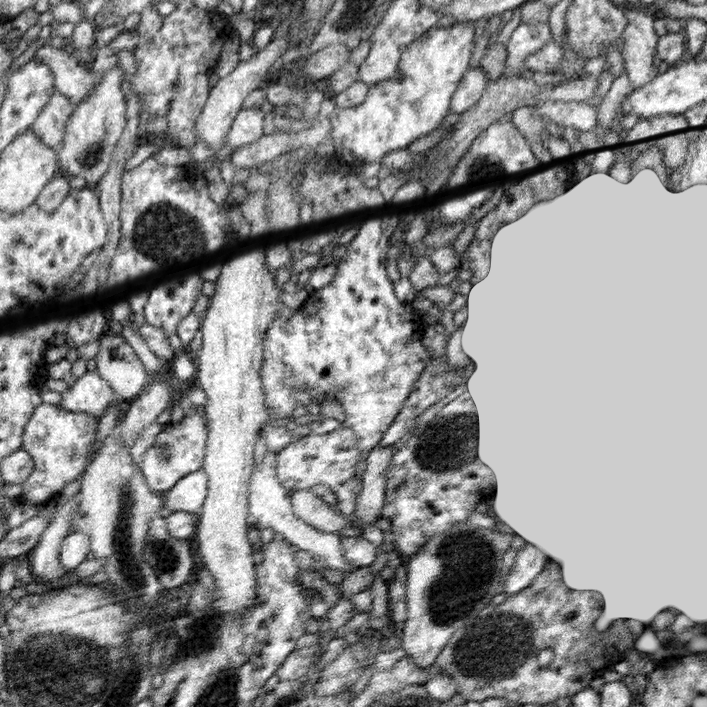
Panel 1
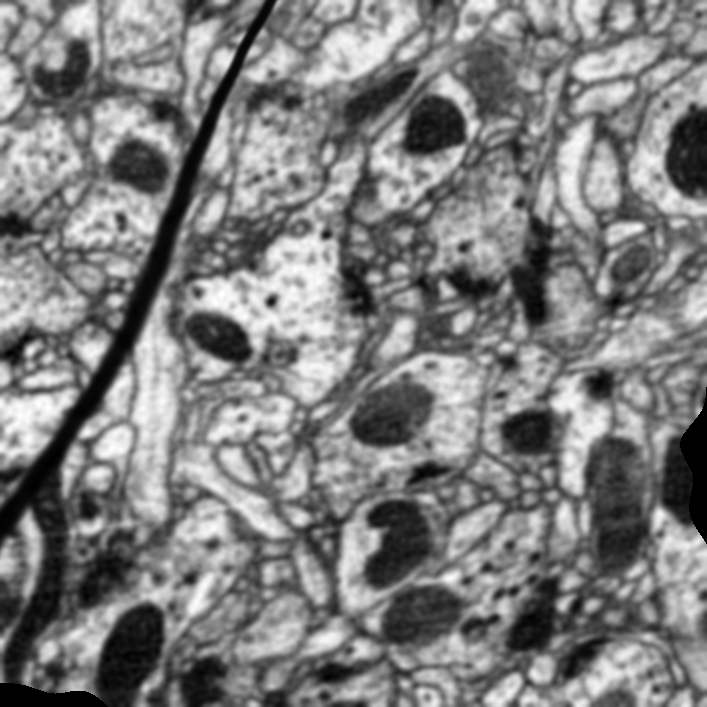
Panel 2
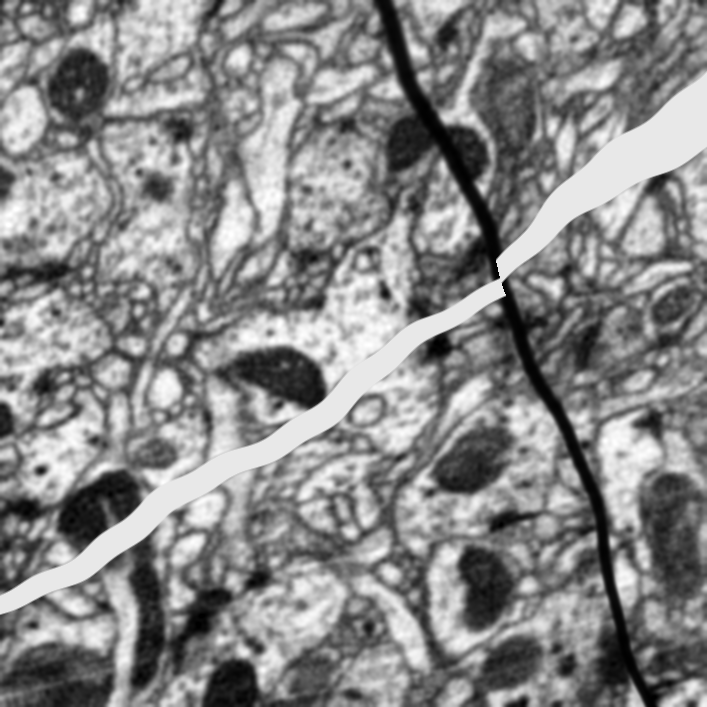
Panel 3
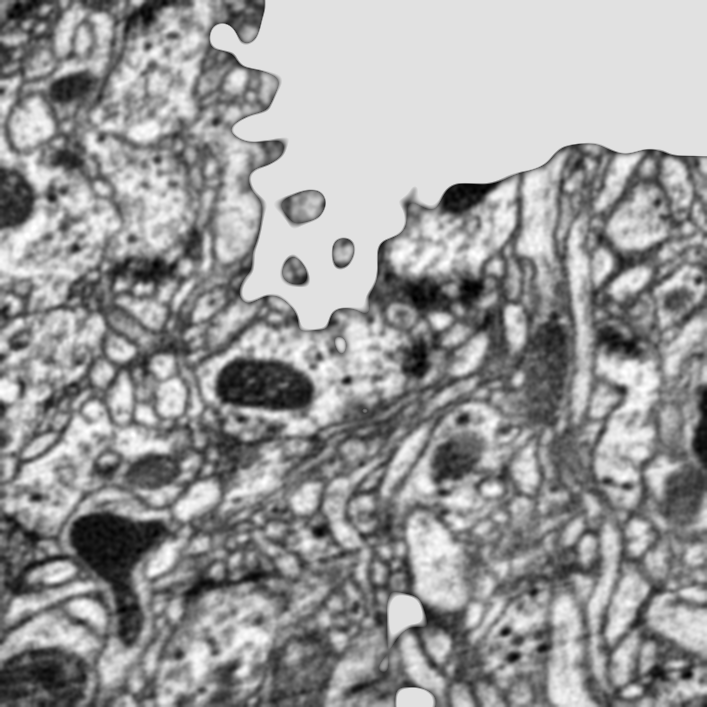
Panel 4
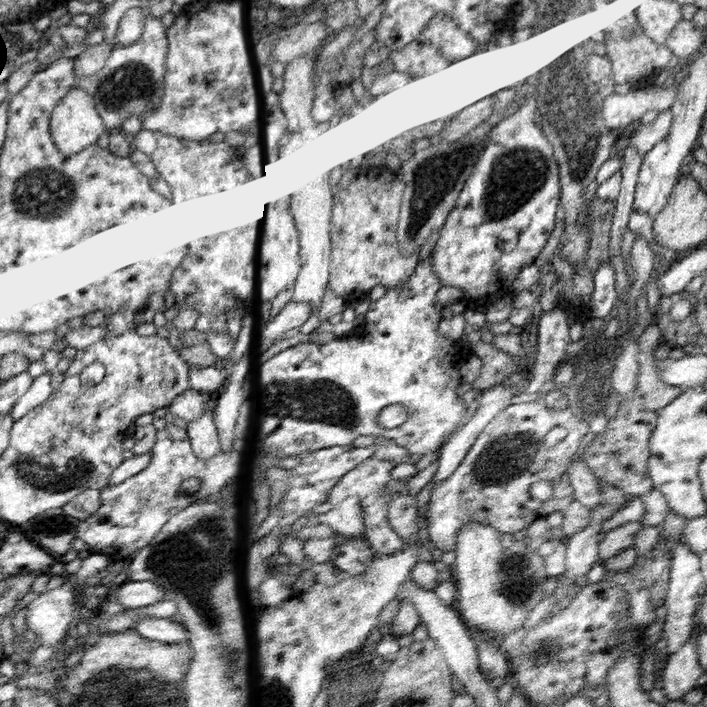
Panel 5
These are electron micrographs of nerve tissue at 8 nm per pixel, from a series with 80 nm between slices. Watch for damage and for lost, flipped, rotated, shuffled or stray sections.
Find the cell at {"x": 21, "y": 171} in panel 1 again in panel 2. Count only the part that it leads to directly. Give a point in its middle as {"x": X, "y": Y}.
{"x": 0, "y": 90}

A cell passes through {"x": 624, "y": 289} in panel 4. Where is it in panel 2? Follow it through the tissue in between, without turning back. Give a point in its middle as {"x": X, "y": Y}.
{"x": 622, "y": 229}

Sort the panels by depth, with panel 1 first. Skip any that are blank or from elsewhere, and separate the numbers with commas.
1, 2, 3, 5, 4

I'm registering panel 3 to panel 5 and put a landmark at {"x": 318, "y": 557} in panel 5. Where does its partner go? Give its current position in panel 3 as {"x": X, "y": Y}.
{"x": 287, "y": 545}

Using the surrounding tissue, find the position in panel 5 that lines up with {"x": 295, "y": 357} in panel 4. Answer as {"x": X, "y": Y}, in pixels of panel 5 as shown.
{"x": 332, "y": 373}

